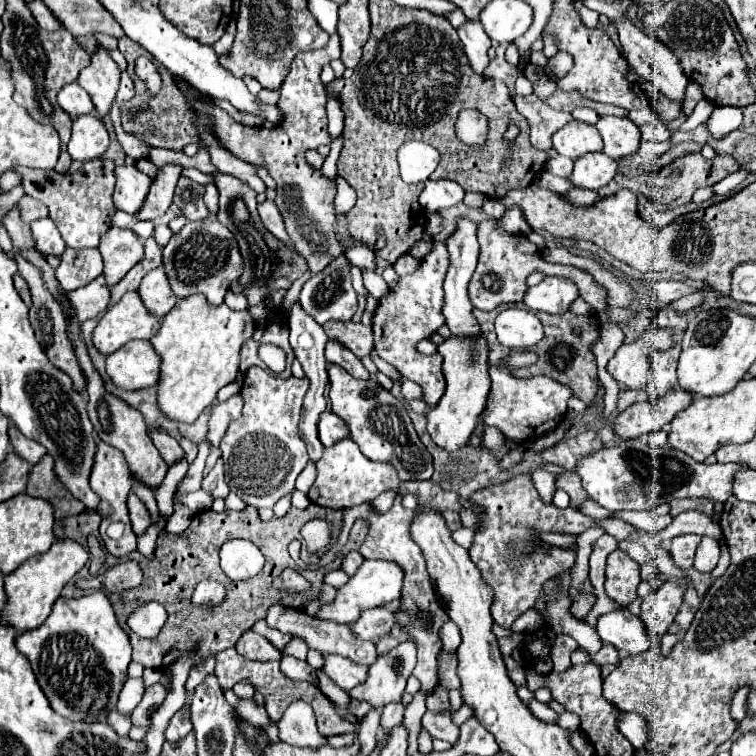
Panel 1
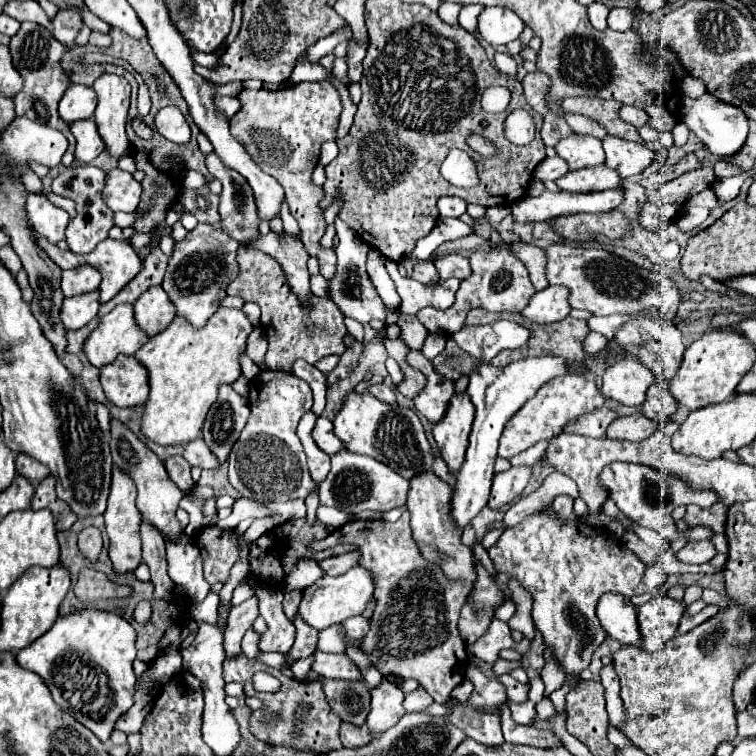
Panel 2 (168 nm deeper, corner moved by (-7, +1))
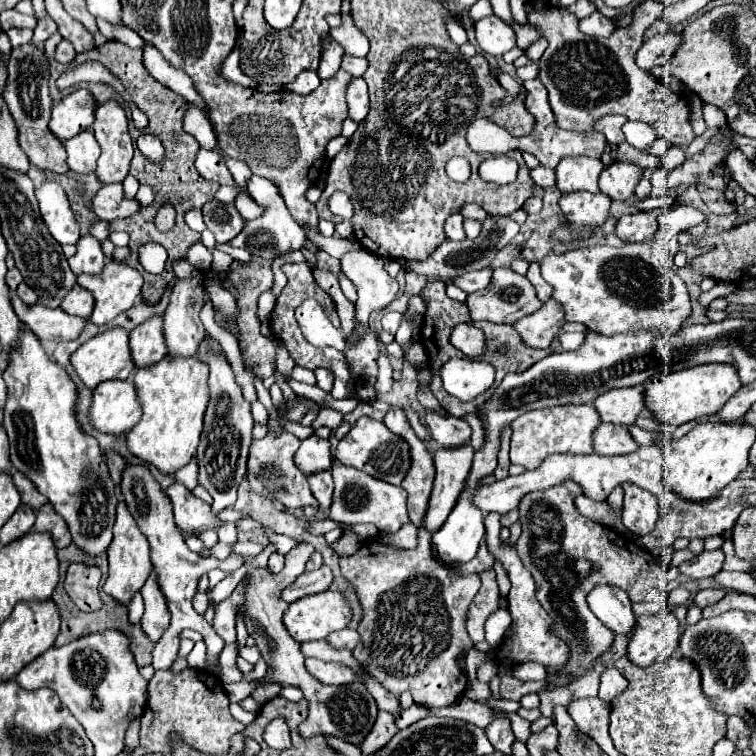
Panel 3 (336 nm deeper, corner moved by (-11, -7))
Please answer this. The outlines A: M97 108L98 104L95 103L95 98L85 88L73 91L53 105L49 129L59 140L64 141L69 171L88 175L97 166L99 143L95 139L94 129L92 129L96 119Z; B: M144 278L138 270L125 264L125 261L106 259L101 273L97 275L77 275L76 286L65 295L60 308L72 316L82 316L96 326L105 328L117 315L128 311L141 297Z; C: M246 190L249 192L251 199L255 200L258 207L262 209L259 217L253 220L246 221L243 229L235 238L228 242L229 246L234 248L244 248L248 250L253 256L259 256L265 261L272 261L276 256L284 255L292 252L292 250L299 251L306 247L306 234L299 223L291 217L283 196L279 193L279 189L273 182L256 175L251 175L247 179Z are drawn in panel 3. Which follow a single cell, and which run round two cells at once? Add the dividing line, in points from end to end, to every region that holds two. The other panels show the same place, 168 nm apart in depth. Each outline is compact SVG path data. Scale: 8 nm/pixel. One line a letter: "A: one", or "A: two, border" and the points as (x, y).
A: two, border (91, 129), (80, 131), (64, 141)
B: two, border (76, 285), (89, 290), (94, 298), (89, 319)
C: one

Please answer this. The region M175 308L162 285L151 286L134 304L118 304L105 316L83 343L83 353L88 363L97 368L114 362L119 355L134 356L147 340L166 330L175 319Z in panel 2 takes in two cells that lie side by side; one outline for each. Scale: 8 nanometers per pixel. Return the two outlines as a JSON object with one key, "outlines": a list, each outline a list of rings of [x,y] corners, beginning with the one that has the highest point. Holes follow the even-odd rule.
{"outlines":[[[[162,285],[151,286],[132,306],[135,322],[150,339],[166,330],[176,316]]],[[[118,304],[105,316],[83,343],[88,363],[97,368],[114,362],[119,355],[134,356],[150,338],[135,322],[133,306]]]]}

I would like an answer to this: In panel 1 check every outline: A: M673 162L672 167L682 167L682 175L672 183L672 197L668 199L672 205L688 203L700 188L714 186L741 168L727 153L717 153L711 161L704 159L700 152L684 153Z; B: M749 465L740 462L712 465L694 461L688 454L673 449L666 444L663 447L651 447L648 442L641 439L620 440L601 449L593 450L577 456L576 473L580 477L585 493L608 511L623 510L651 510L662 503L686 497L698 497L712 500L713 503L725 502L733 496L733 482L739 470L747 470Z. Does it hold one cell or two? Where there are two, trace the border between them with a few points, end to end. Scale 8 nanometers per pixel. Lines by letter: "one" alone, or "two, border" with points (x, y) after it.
A: one
B: one

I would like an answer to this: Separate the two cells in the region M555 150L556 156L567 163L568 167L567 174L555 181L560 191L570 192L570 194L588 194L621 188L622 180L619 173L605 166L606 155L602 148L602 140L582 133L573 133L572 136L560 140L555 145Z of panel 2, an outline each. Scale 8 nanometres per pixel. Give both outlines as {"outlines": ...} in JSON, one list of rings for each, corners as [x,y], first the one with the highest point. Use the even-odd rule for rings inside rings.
{"outlines":[[[[573,133],[555,145],[557,155],[567,163],[568,171],[591,168],[605,163],[606,155],[602,148],[602,140],[594,136]]],[[[603,163],[591,168],[567,171],[567,174],[558,178],[555,184],[559,186],[560,191],[570,192],[570,194],[588,194],[620,189],[621,182],[619,173]]]]}

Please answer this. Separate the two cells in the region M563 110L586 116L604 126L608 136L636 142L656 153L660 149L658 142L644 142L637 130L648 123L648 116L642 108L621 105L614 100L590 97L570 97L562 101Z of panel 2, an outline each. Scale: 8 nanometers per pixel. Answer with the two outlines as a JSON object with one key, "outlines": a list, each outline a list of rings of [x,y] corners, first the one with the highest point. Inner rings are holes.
{"outlines":[[[[570,97],[562,102],[565,112],[583,115],[596,121],[596,123],[604,126],[608,136],[615,136],[616,138],[642,144],[647,149],[652,150],[653,153],[660,149],[658,142],[644,142],[637,132],[638,128],[619,118],[618,111],[621,103],[617,101],[603,100],[596,97]]],[[[621,105],[618,111],[619,118],[624,122],[631,123],[635,128],[640,128],[643,124],[648,123],[648,116],[642,108],[632,105]]]]}

